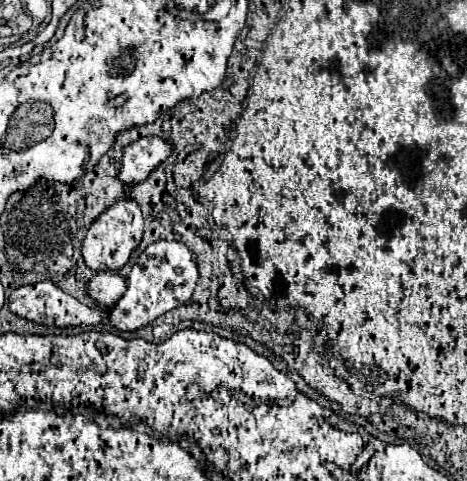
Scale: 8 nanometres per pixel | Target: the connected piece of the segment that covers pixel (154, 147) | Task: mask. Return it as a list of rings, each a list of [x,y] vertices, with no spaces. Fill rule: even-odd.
[[[159,136],[141,138],[125,148],[119,178],[123,182],[141,182],[169,154],[171,154],[171,144],[167,144],[163,138],[159,138]]]

